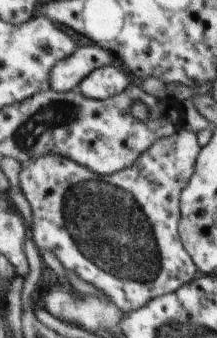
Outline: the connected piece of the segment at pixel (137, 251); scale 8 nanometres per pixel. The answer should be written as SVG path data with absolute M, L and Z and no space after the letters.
M184 127L175 130L171 135L161 136L155 140L155 145L151 146L150 150L142 155L135 162L135 165L129 166L126 169L119 170L119 173L112 173L107 175L93 174L87 168L63 158L63 156L39 156L33 158L27 164L21 165L19 172L19 189L25 197L25 200L31 207L31 234L32 240L37 247L40 254L44 251L51 251L57 258L59 263L66 271L73 272L78 278L91 284L98 291L102 292L107 298L115 304L122 312L130 312L131 310L138 310L141 306L146 306L151 298L164 296L168 293L175 293L175 290L182 288L192 281L198 275L198 268L187 252L183 250L181 242L179 242L179 234L177 234L177 222L179 222L179 192L185 188L185 184L194 175L194 165L197 161L198 154L201 148L198 146L197 135L193 131L186 131Z

